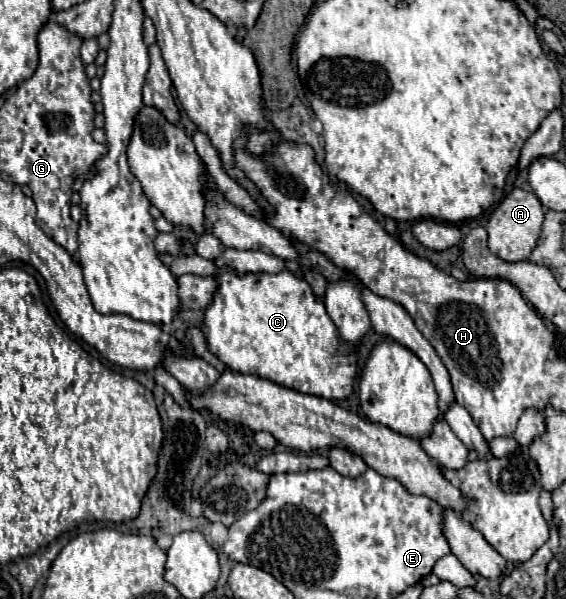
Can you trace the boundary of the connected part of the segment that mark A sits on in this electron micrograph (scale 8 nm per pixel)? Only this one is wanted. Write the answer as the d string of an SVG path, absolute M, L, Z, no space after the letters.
M513 188L503 202L493 210L487 222L487 234L489 234L489 250L499 256L505 262L521 262L527 260L533 252L541 227L543 224L543 206L537 200L533 192L525 192L521 188Z

